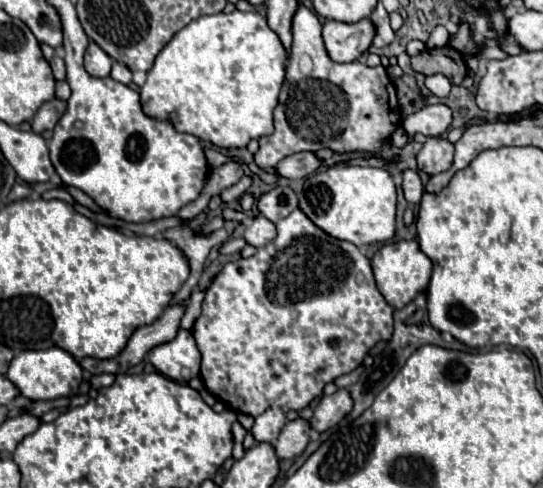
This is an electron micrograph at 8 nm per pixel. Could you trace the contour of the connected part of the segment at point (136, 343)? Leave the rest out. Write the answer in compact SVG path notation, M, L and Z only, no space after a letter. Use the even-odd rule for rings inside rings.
M188 299L180 301L176 305L170 305L162 313L162 317L156 319L152 325L144 325L144 327L136 329L120 355L116 355L112 359L86 357L86 359L80 361L80 365L86 371L90 371L92 375L98 375L98 373L114 373L114 375L124 373L126 369L138 365L152 347L162 345L166 341L172 341L176 337L186 305L188 305Z

